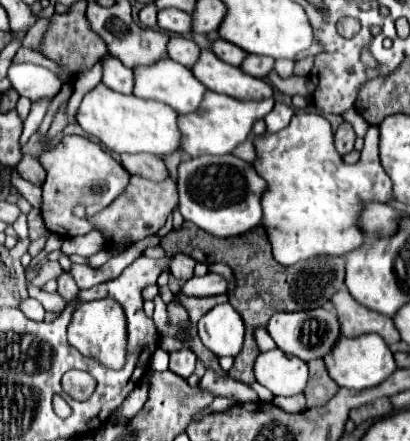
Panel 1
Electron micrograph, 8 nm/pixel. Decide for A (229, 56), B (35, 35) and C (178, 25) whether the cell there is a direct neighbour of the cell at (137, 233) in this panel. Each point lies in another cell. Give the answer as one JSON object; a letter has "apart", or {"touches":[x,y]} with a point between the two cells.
{"A":"apart","B":"apart","C":"apart"}

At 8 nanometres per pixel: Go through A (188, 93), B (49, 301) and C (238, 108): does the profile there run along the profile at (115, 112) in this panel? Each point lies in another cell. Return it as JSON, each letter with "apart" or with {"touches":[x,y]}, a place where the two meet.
{"A":{"touches":[157,101]},"B":"apart","C":{"touches":[179,130]}}

